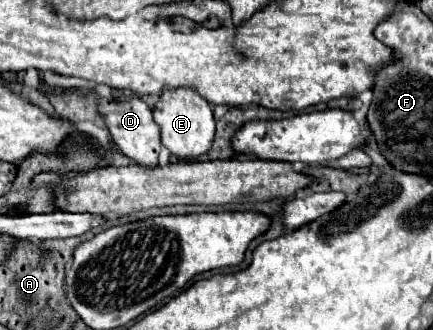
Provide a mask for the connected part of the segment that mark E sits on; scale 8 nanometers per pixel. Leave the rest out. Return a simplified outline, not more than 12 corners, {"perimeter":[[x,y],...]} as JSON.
{"perimeter":[[192,89],[154,105],[162,145],[178,159],[212,149],[210,103]]}

